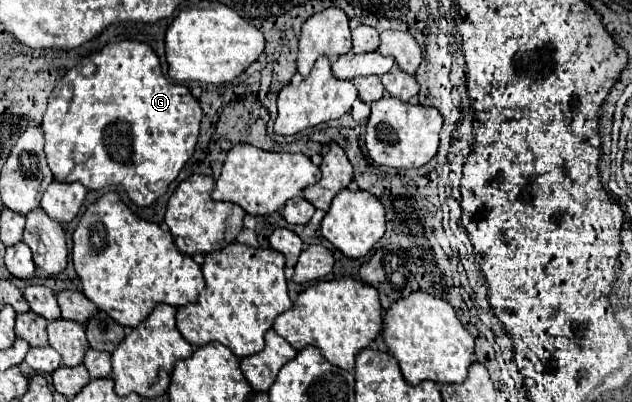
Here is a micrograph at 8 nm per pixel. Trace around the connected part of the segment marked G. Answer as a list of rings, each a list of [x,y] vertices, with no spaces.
[[[131,39],[107,43],[101,51],[87,55],[83,63],[85,61],[91,61],[97,67],[91,77],[83,77],[81,67],[73,67],[51,93],[41,123],[45,131],[47,163],[55,181],[81,181],[87,189],[123,185],[135,205],[147,207],[167,191],[169,183],[175,181],[181,167],[193,155],[203,117],[201,107],[185,85],[173,83],[163,75],[159,57],[147,43]]]

